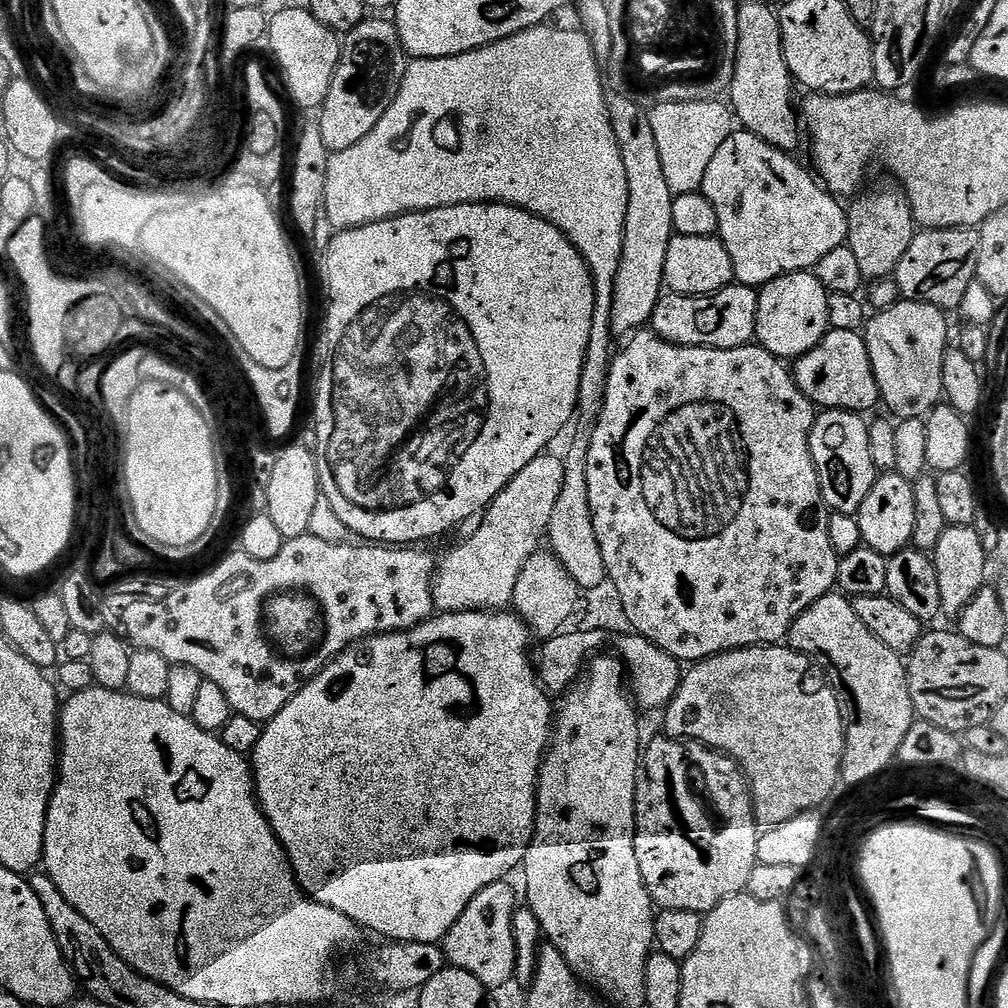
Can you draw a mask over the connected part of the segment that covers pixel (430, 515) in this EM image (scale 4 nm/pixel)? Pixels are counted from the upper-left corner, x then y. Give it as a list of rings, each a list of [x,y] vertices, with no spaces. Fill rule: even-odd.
[[[459,204],[459,205],[458,205],[458,206],[446,206],[446,207],[445,207],[445,208],[435,208],[435,209],[434,209],[434,210],[422,210],[422,211],[421,211],[421,212],[403,212],[403,213],[402,213],[402,214],[401,214],[401,215],[400,215],[400,216],[391,216],[391,217],[390,217],[390,218],[386,218],[386,219],[385,219],[385,220],[379,220],[379,221],[378,221],[378,222],[374,222],[374,223],[373,223],[373,224],[363,224],[363,225],[362,225],[362,226],[358,226],[358,227],[357,227],[357,228],[346,228],[346,229],[343,229],[343,230],[340,230],[340,231],[337,231],[337,232],[336,232],[336,233],[335,233],[335,235],[336,235],[336,237],[334,237],[334,238],[333,238],[333,240],[332,240],[332,241],[330,241],[330,242],[329,242],[329,244],[328,244],[328,249],[326,249],[326,250],[325,250],[325,252],[324,252],[324,288],[325,288],[325,290],[326,290],[326,291],[328,291],[328,313],[326,313],[326,314],[325,314],[325,316],[324,316],[324,352],[325,352],[325,356],[324,356],[324,365],[322,365],[322,366],[321,366],[321,368],[320,368],[320,377],[318,377],[318,378],[317,378],[317,380],[316,380],[316,422],[314,422],[314,429],[315,429],[315,432],[316,432],[316,447],[315,447],[315,449],[314,449],[314,451],[315,451],[315,453],[316,453],[316,465],[317,465],[317,466],[318,466],[318,478],[319,478],[319,479],[320,479],[320,491],[321,491],[321,493],[322,493],[322,494],[323,494],[323,495],[324,495],[324,496],[325,496],[325,498],[327,498],[327,499],[328,499],[328,500],[329,500],[329,502],[330,502],[330,506],[332,506],[332,507],[333,507],[333,510],[334,510],[334,512],[335,512],[335,513],[336,513],[336,515],[337,515],[337,516],[338,516],[338,518],[340,518],[340,519],[341,519],[341,520],[342,520],[342,522],[343,522],[343,523],[344,523],[344,524],[345,524],[345,526],[346,526],[346,527],[347,527],[347,528],[348,528],[348,530],[349,530],[349,533],[351,533],[351,535],[352,535],[352,536],[353,536],[353,537],[356,537],[356,536],[361,536],[361,538],[360,538],[360,537],[356,537],[356,538],[359,538],[359,539],[360,539],[360,540],[361,540],[361,541],[364,541],[364,542],[379,542],[379,543],[380,543],[380,544],[381,544],[381,545],[384,545],[384,546],[416,546],[416,545],[419,545],[419,544],[420,544],[420,543],[421,543],[421,542],[420,542],[420,541],[419,541],[419,540],[432,540],[432,539],[434,539],[434,538],[435,538],[435,536],[444,536],[444,535],[446,535],[446,534],[447,534],[447,532],[448,532],[448,531],[450,531],[450,533],[451,533],[451,532],[452,532],[452,531],[453,531],[453,530],[456,530],[456,529],[457,529],[457,528],[458,528],[458,527],[459,527],[459,525],[460,525],[460,523],[462,523],[462,522],[463,522],[463,520],[464,520],[464,519],[466,519],[466,518],[467,518],[467,517],[469,517],[469,515],[470,515],[470,514],[478,514],[478,513],[479,513],[479,512],[484,512],[484,510],[485,510],[485,509],[486,509],[486,508],[487,508],[487,506],[488,506],[488,504],[489,504],[489,503],[491,503],[491,501],[492,501],[492,500],[493,500],[493,499],[494,499],[494,498],[495,498],[495,496],[496,496],[496,495],[498,495],[498,493],[499,493],[499,492],[500,492],[500,491],[501,491],[501,490],[503,490],[503,488],[504,488],[504,487],[506,487],[506,486],[507,486],[507,484],[508,484],[508,483],[510,483],[510,481],[511,481],[511,480],[512,480],[512,479],[513,479],[513,478],[514,478],[514,476],[515,476],[515,475],[516,475],[516,474],[518,474],[518,472],[519,472],[519,471],[520,471],[520,470],[522,470],[522,468],[523,468],[523,467],[524,467],[524,466],[527,466],[527,465],[529,465],[529,463],[530,463],[530,462],[532,462],[532,461],[533,461],[533,460],[534,460],[534,458],[535,458],[535,457],[536,457],[536,456],[537,456],[537,455],[539,455],[539,454],[540,454],[540,453],[543,453],[543,452],[544,452],[544,451],[545,451],[545,449],[547,449],[547,448],[548,448],[548,447],[549,447],[549,446],[547,446],[547,444],[548,444],[548,443],[550,443],[550,442],[551,442],[551,440],[552,440],[552,439],[554,439],[554,438],[555,438],[555,436],[556,436],[556,435],[558,435],[558,434],[559,434],[559,432],[560,432],[560,431],[562,431],[562,430],[563,430],[563,428],[564,428],[564,427],[566,427],[566,426],[567,426],[567,424],[568,424],[568,419],[570,419],[570,418],[571,418],[571,416],[572,416],[572,419],[573,419],[573,417],[575,417],[575,416],[576,416],[576,415],[577,415],[577,412],[578,412],[578,405],[579,405],[579,403],[580,403],[580,383],[581,383],[581,382],[582,382],[582,366],[583,366],[583,365],[584,365],[584,359],[585,359],[585,358],[586,358],[586,350],[587,350],[587,349],[588,349],[588,343],[589,343],[589,342],[590,342],[590,330],[591,330],[591,329],[592,329],[592,323],[593,323],[593,322],[594,322],[594,302],[595,302],[595,301],[596,301],[596,287],[595,287],[595,286],[594,286],[594,282],[593,282],[593,281],[592,281],[592,271],[590,271],[590,270],[589,270],[589,269],[588,269],[588,264],[587,264],[587,262],[586,262],[586,261],[584,261],[584,259],[583,259],[583,258],[582,258],[582,254],[578,254],[578,250],[577,250],[577,249],[576,249],[576,247],[574,247],[574,246],[573,246],[573,245],[572,245],[572,243],[571,243],[571,242],[570,242],[570,238],[569,238],[569,237],[568,237],[568,236],[567,236],[567,235],[566,235],[566,234],[562,234],[562,230],[558,230],[558,229],[557,229],[557,228],[555,228],[555,227],[554,227],[554,226],[553,226],[553,224],[551,224],[551,223],[550,223],[550,222],[546,222],[546,221],[545,221],[545,220],[543,220],[543,219],[542,219],[542,218],[538,218],[538,217],[537,217],[537,216],[535,216],[535,215],[534,215],[534,214],[530,214],[530,213],[529,213],[529,212],[527,212],[527,211],[526,211],[526,210],[522,210],[522,209],[521,209],[521,208],[515,208],[515,207],[514,207],[514,206],[513,206],[513,204]]]

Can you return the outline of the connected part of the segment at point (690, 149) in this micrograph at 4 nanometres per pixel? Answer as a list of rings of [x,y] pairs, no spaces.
[[[717,101],[666,102],[653,107],[650,126],[654,126],[654,138],[658,141],[658,154],[662,157],[662,170],[670,185],[673,197],[701,191],[706,169],[718,146],[734,131],[734,116],[729,105]]]

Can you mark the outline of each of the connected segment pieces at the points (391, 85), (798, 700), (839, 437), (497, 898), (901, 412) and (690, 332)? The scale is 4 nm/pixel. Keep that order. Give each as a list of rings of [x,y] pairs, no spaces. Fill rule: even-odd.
[[[365,18],[354,31],[343,37],[338,66],[334,70],[330,90],[318,109],[322,142],[328,153],[350,150],[350,146],[358,146],[358,142],[362,142],[362,138],[366,138],[366,134],[370,134],[370,130],[374,130],[374,126],[378,126],[382,114],[386,114],[386,110],[396,99],[396,91],[400,88],[400,78],[404,74],[405,67],[406,53],[403,46],[400,45],[396,25],[391,19]]]
[[[757,646],[755,648],[735,648],[733,652],[723,652],[721,656],[711,656],[708,660],[701,660],[693,663],[692,668],[683,673],[680,681],[680,688],[676,691],[676,697],[668,703],[664,716],[663,731],[669,737],[685,742],[705,744],[707,748],[717,752],[723,752],[731,758],[734,763],[744,772],[748,779],[748,787],[752,789],[752,805],[756,811],[756,822],[761,829],[768,829],[771,824],[778,824],[778,821],[788,819],[793,812],[799,812],[800,808],[808,807],[820,800],[820,797],[828,792],[835,780],[836,766],[839,764],[841,732],[840,727],[844,725],[844,711],[840,709],[840,697],[836,695],[831,687],[823,686],[817,692],[807,692],[804,689],[804,679],[808,676],[810,661],[807,656],[801,656],[791,646]]]
[[[837,408],[824,410],[817,415],[808,435],[808,445],[812,461],[818,474],[825,505],[832,512],[841,512],[855,516],[866,494],[874,486],[877,470],[870,458],[869,421],[863,415],[843,412]]]
[[[507,879],[486,886],[473,898],[470,906],[462,910],[462,918],[450,926],[444,935],[442,947],[444,959],[451,967],[474,974],[490,990],[497,990],[516,974],[516,951],[514,950],[514,914],[518,907],[516,892]]]
[[[901,298],[894,306],[876,312],[863,329],[883,407],[888,407],[897,421],[927,417],[941,403],[943,358],[950,349],[948,320],[944,316],[945,309],[938,306]]]
[[[733,282],[727,288],[718,290],[709,296],[661,295],[658,306],[654,306],[650,328],[668,344],[680,344],[684,348],[741,348],[756,340],[757,320],[757,289],[747,288],[744,284]]]

